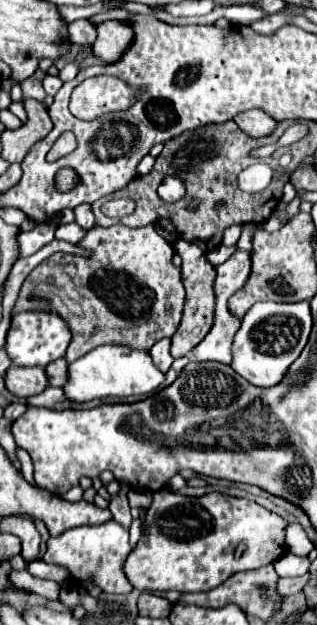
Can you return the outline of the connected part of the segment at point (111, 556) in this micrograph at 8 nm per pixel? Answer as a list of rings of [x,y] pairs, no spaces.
[[[109,520],[97,526],[79,526],[63,532],[57,538],[49,538],[47,550],[41,560],[65,566],[73,574],[73,582],[93,578],[93,582],[107,594],[129,594],[133,588],[129,580],[125,580],[125,574],[121,572],[121,562],[125,562],[125,556],[129,552],[131,552],[129,532],[119,522]]]

